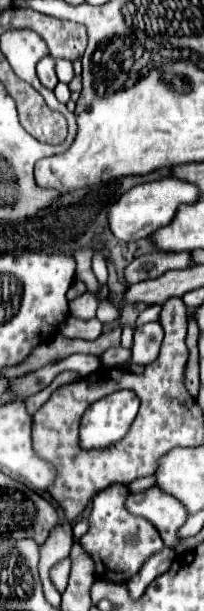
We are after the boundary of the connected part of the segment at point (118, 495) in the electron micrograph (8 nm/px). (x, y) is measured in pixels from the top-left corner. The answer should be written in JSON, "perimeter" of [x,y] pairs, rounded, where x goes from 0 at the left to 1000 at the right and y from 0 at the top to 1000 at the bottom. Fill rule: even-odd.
{"perimeter":[[[549,794],[490,804],[461,820],[451,820],[451,836],[441,836],[441,869],[373,882],[373,889],[441,908],[441,915],[471,925],[471,944],[490,951],[549,951],[549,954],[618,954],[686,935],[706,918],[725,918],[725,908],[755,908],[804,895],[784,872],[725,856],[725,849],[696,849],[676,843],[647,843],[618,836],[618,820],[627,810],[647,810],[627,794]],[[647,879],[667,889],[627,889],[618,882]]]}

